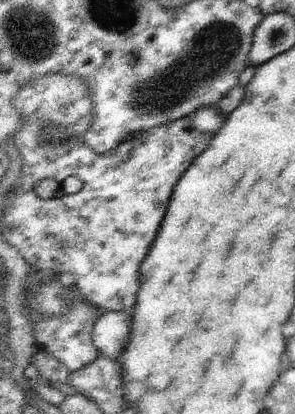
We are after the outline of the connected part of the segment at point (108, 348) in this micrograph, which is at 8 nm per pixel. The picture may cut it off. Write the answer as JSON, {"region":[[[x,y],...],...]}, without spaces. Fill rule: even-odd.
{"region":[[[109,311],[96,324],[94,339],[97,350],[107,358],[118,360],[129,346],[133,316],[127,312]]]}

